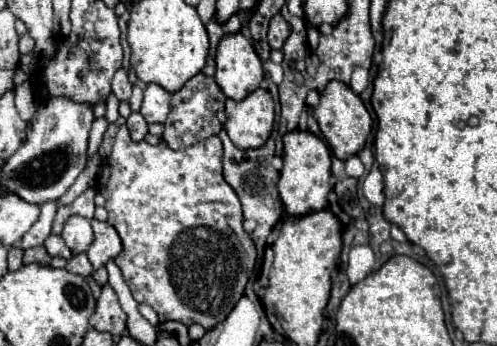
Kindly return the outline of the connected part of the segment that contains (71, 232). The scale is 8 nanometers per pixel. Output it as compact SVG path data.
M80 215L68 217L68 221L64 223L64 229L62 229L62 239L64 239L64 243L70 247L70 251L74 255L86 251L90 247L92 239L94 239L90 221L80 217Z

